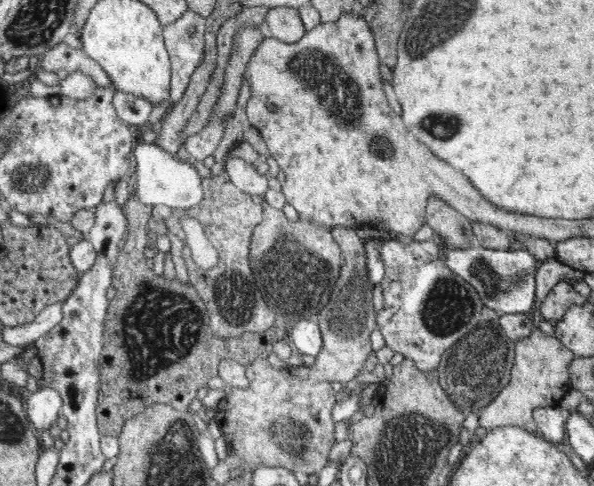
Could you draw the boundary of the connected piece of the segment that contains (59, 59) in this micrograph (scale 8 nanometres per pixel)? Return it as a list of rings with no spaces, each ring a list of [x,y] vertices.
[[[65,42],[57,44],[45,53],[39,66],[43,70],[55,73],[59,69],[65,69],[69,73],[79,71],[91,76],[99,87],[111,86],[109,74],[97,62],[93,61],[85,51],[70,47]]]

